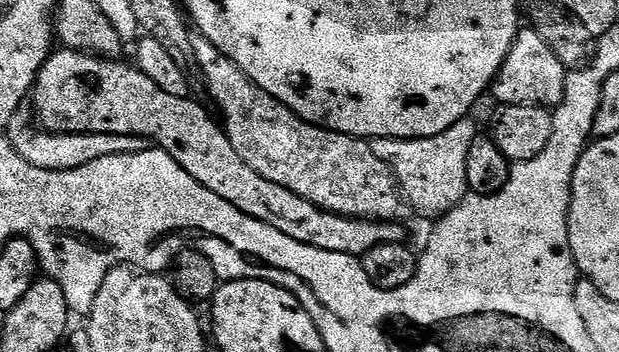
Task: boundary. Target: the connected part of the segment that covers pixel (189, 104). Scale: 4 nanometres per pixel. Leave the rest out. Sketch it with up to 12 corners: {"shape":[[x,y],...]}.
{"shape":[[52,50],[33,115],[53,134],[150,139],[241,213],[362,257],[402,222],[354,219],[261,177],[200,100],[130,62]]}

